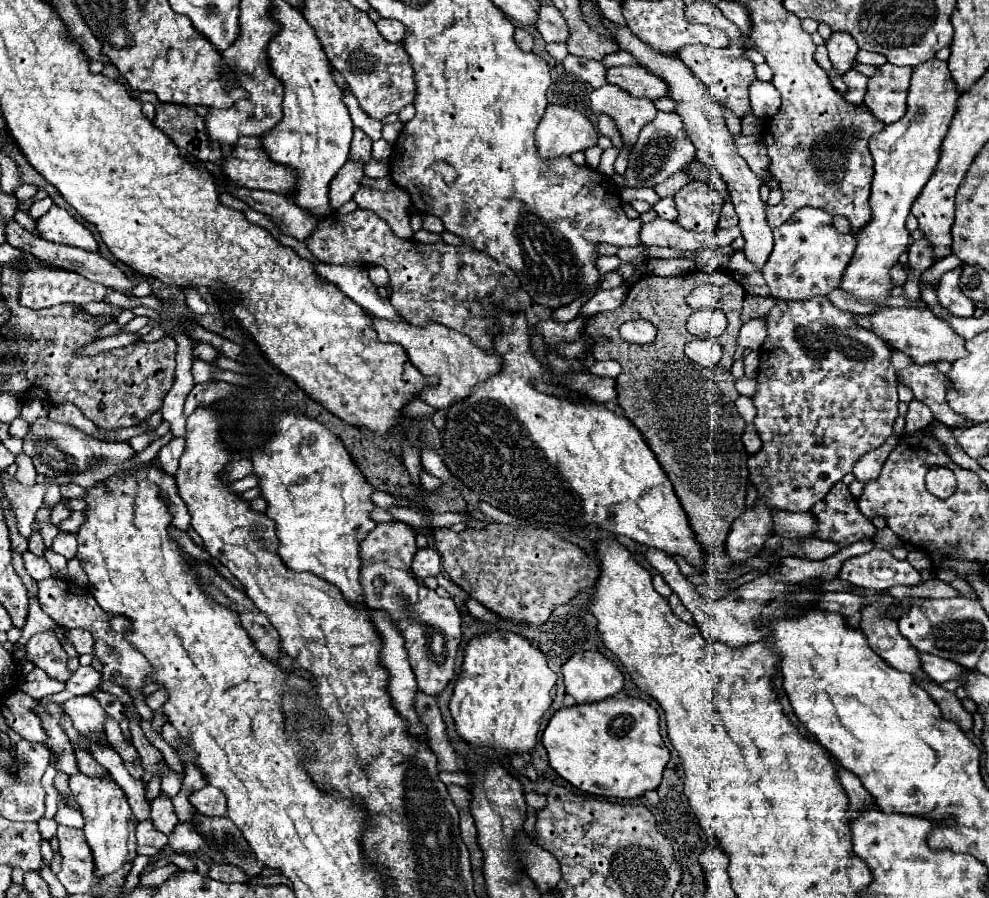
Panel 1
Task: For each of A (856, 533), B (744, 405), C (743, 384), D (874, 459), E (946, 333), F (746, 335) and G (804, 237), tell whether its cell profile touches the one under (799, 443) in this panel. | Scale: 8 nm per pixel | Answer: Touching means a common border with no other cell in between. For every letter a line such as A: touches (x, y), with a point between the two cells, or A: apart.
A: touches (826, 495)
B: touches (755, 409)
C: touches (755, 386)
D: touches (870, 451)
E: touches (881, 339)
F: touches (766, 335)
G: touches (799, 299)

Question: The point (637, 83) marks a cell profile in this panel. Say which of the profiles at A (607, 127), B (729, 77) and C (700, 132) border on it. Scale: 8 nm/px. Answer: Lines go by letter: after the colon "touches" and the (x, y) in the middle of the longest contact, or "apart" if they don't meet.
A: apart
B: apart
C: touches (656, 76)

